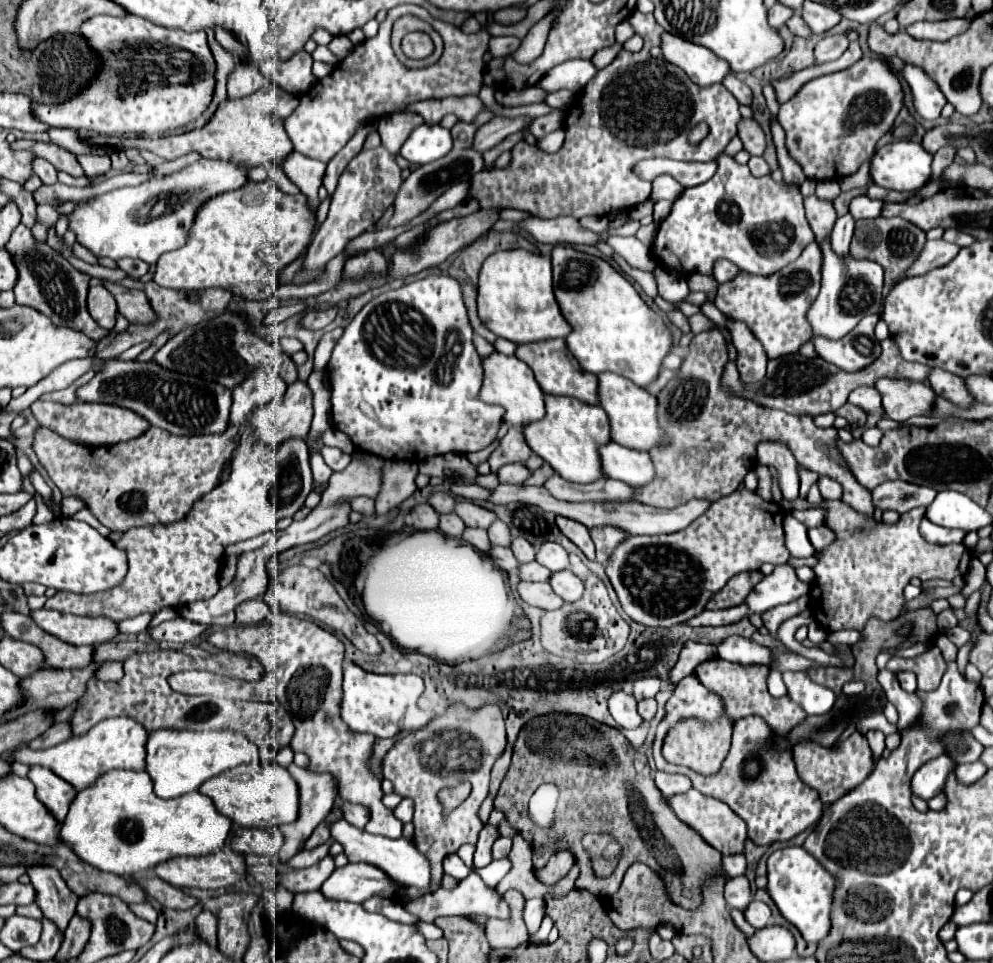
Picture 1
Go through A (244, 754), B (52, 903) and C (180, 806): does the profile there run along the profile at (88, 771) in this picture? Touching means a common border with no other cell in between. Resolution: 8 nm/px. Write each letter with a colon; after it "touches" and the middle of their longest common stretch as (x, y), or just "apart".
A: touches (145, 750)
B: apart
C: touches (110, 770)

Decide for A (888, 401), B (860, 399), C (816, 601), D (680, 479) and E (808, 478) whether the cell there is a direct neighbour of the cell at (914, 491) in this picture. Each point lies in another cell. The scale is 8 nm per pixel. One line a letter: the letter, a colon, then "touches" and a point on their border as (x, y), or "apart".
A: apart
B: apart
C: touches (913, 508)
D: touches (872, 499)
E: apart

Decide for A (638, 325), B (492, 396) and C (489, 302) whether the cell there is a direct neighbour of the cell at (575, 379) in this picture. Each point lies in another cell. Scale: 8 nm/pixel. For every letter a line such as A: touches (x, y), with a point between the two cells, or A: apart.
A: touches (577, 359)
B: touches (531, 370)
C: touches (540, 341)

